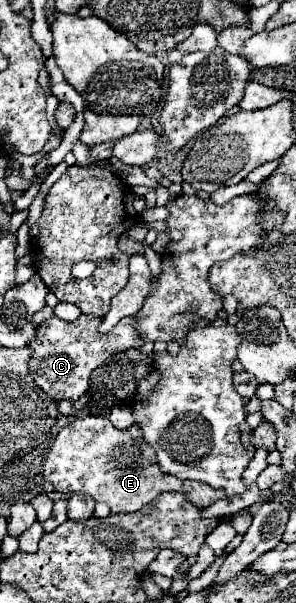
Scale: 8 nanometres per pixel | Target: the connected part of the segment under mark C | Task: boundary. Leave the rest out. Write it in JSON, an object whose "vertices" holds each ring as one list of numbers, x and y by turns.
{"vertices":[[56,316,42,322,38,326,38,338,30,344,32,360,30,372,36,378,36,384,46,390,46,394,60,402,60,400,78,400,88,390,90,372,96,370,110,354,140,348,144,344,140,332,136,330,134,318,124,318,112,332,100,334,98,326,100,320,92,316,80,316,74,322,64,322]]}

